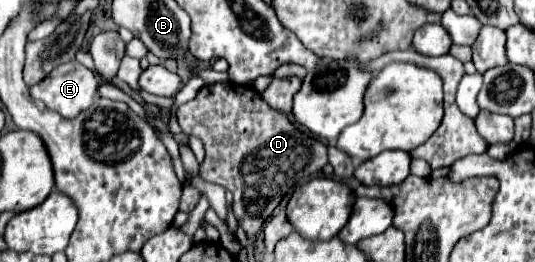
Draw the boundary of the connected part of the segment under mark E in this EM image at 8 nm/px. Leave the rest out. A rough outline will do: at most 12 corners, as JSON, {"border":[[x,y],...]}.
{"border":[[78,61],[30,87],[66,119],[96,99],[96,75]]}

